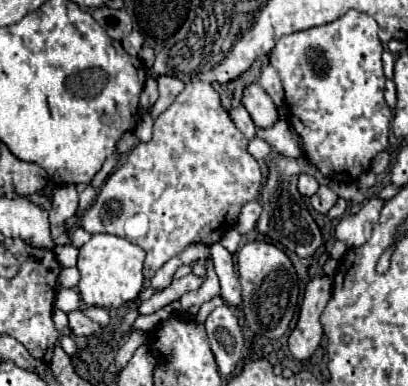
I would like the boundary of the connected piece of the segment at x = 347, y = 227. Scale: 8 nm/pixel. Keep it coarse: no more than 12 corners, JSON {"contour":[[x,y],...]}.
{"contour":[[367,199],[359,213],[345,215],[335,237],[349,247],[363,245],[379,221],[385,201]]}

